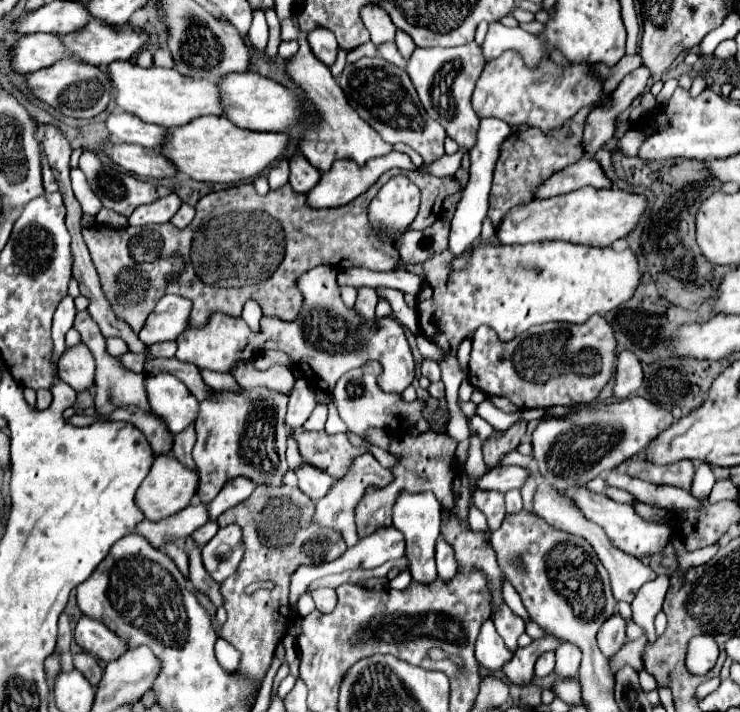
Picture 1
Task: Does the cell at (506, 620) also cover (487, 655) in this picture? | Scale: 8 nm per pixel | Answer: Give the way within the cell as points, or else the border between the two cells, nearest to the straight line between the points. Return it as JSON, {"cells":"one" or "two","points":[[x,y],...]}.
{"cells":"two","points":[[493,618],[494,625],[496,626],[496,629],[498,630],[500,637],[502,637],[502,639],[504,640],[506,647],[511,652],[513,652]]}

